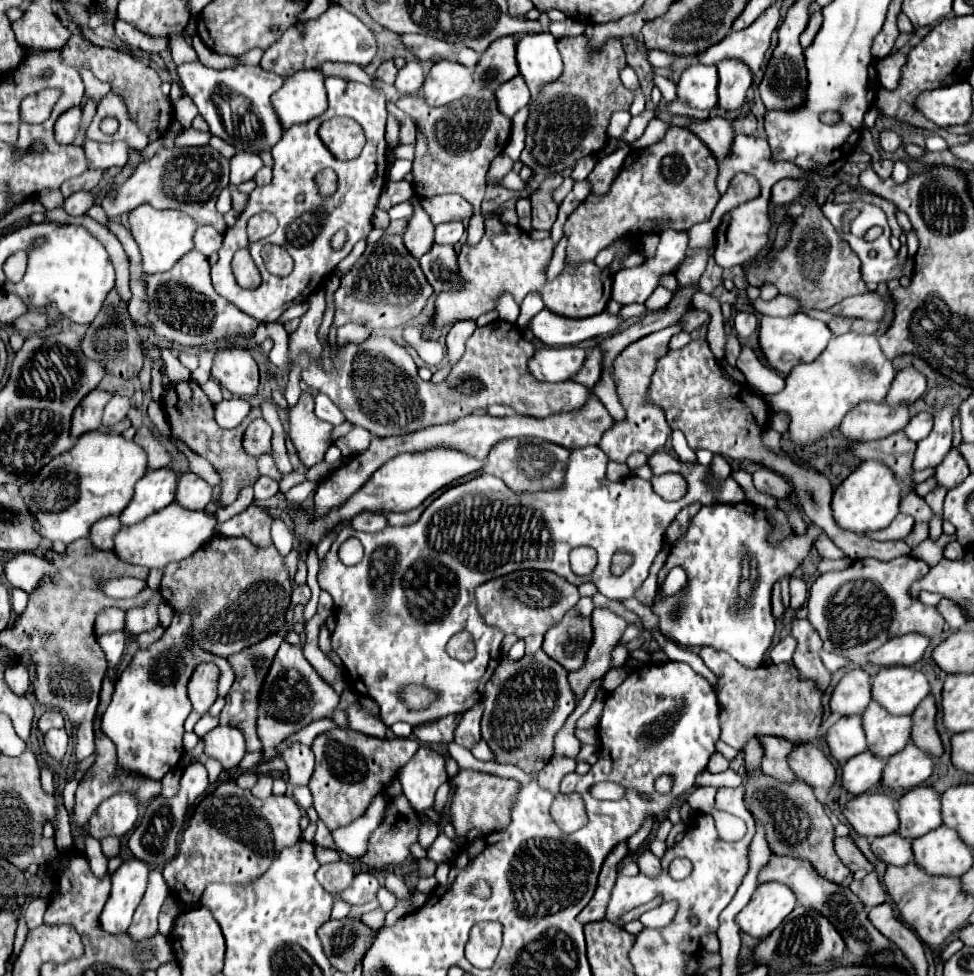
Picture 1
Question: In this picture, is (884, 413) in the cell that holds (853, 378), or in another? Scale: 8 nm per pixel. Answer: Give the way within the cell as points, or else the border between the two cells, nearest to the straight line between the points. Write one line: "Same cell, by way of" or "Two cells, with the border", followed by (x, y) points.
Two cells, with the border (839, 427), (844, 416), (852, 408), (860, 404), (860, 402), (868, 400), (881, 402), (886, 399)

